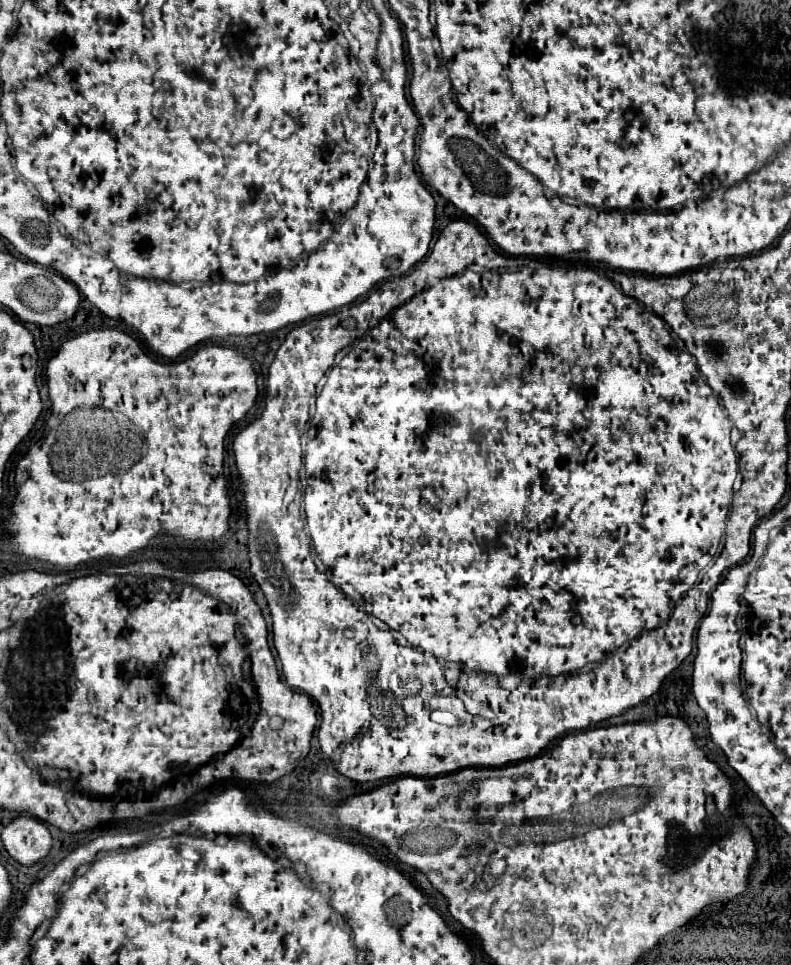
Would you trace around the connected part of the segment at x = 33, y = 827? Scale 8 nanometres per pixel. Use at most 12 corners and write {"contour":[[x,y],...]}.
{"contour":[[33,816],[1,832],[5,850],[31,866],[51,850],[49,830]]}

